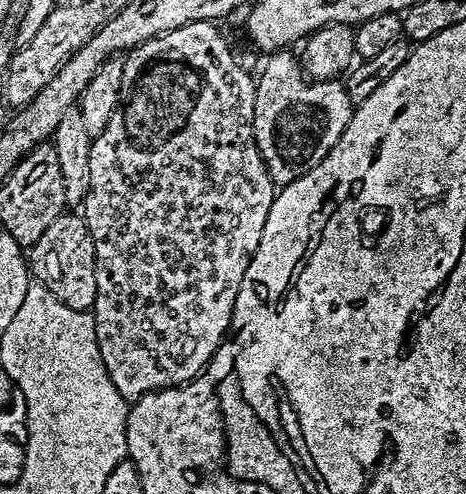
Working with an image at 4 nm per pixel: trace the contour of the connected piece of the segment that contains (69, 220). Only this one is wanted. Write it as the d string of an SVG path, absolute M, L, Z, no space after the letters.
M65 211L58 219L54 219L54 223L46 227L42 239L38 239L38 243L27 250L26 261L31 276L44 285L46 291L58 299L58 303L66 303L66 307L74 311L91 310L98 291L96 256L92 237L88 234L88 224L79 212Z

